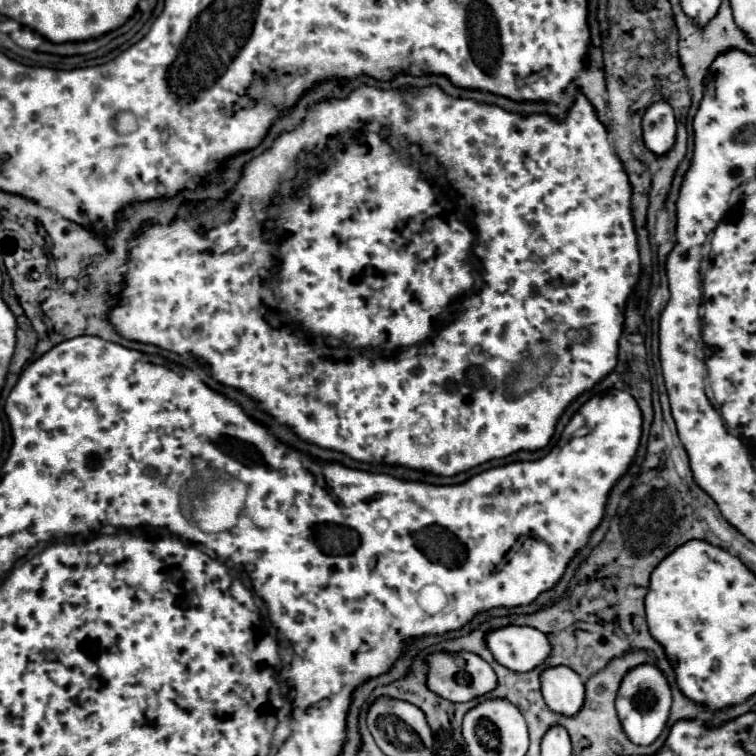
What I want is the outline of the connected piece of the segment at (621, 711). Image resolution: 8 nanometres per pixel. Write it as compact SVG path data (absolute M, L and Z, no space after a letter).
M641 664L633 668L631 672L627 672L617 692L615 708L621 720L623 732L633 744L639 744L639 746L653 744L657 736L663 732L667 718L669 718L669 708L671 708L671 690L669 690L665 676L659 672L659 668L651 664Z

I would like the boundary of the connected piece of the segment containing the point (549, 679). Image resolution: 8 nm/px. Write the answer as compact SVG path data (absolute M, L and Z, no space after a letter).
M567 666L547 668L541 676L541 692L551 712L575 716L585 702L585 684L579 674Z

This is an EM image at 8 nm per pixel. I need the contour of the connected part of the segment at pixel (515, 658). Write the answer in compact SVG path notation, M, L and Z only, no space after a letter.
M507 626L487 634L495 660L513 672L531 672L551 656L549 638L529 626Z

